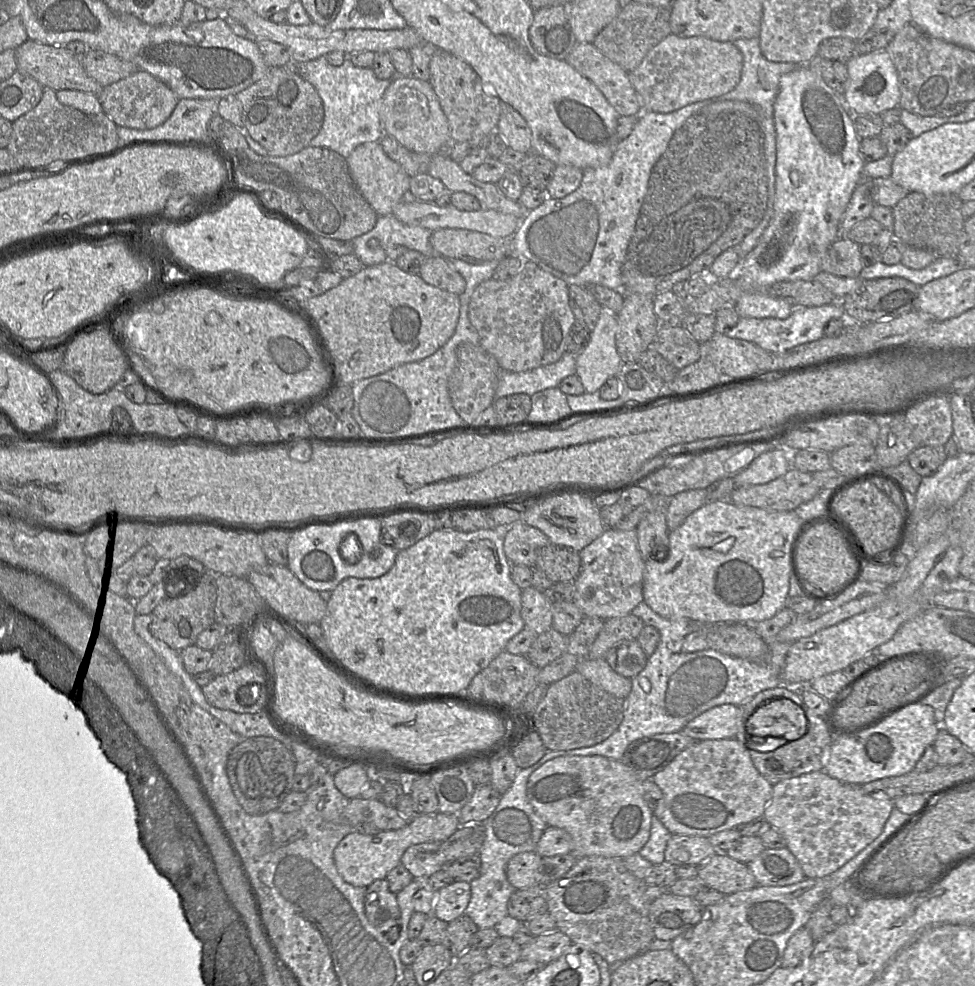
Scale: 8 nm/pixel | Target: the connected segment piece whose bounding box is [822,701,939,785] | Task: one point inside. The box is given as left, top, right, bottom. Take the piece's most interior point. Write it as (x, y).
(892, 748)

